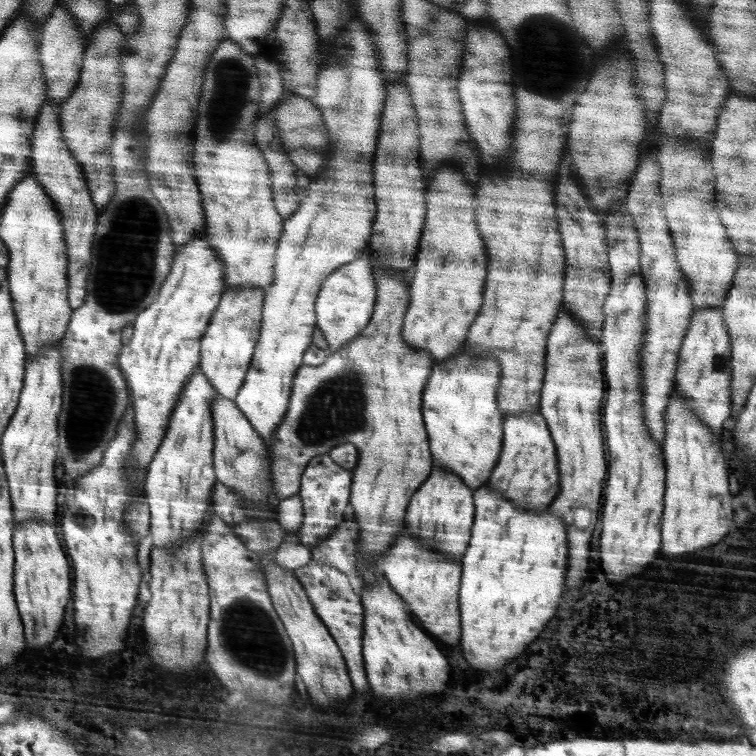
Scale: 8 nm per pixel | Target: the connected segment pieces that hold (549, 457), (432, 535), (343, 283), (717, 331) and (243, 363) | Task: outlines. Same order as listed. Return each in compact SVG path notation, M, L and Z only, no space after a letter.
M526 411L519 416L504 418L504 447L500 461L494 467L493 474L486 485L498 489L504 499L514 500L514 505L522 509L538 510L538 500L542 508L557 498L560 492L560 471L556 445L550 436L550 429L544 416L538 411Z
M433 467L432 474L410 499L405 516L406 531L418 535L420 541L426 541L434 550L440 550L444 557L462 558L469 547L476 518L473 491L458 473L444 467Z
M363 255L340 268L340 272L334 271L328 276L316 300L316 330L325 337L330 354L338 352L361 334L370 322L376 304L376 284L369 258Z
M704 307L694 312L689 332L681 346L680 358L675 374L674 388L687 398L686 405L692 407L698 419L704 421L712 431L723 432L734 423L730 398L732 357L730 335L722 319L722 307Z
M258 285L226 289L220 307L201 344L201 368L210 377L215 388L230 401L234 401L245 384L248 370L252 366L254 351L261 338L264 318L265 289Z

